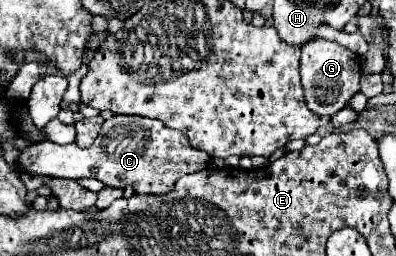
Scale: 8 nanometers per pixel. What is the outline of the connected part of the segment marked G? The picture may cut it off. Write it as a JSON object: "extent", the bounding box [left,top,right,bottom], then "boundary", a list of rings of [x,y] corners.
{"extent":[300,38,360,116],"boundary":[[[312,38],[302,46],[300,76],[308,108],[318,116],[334,116],[360,90],[360,56],[338,42]]]}

